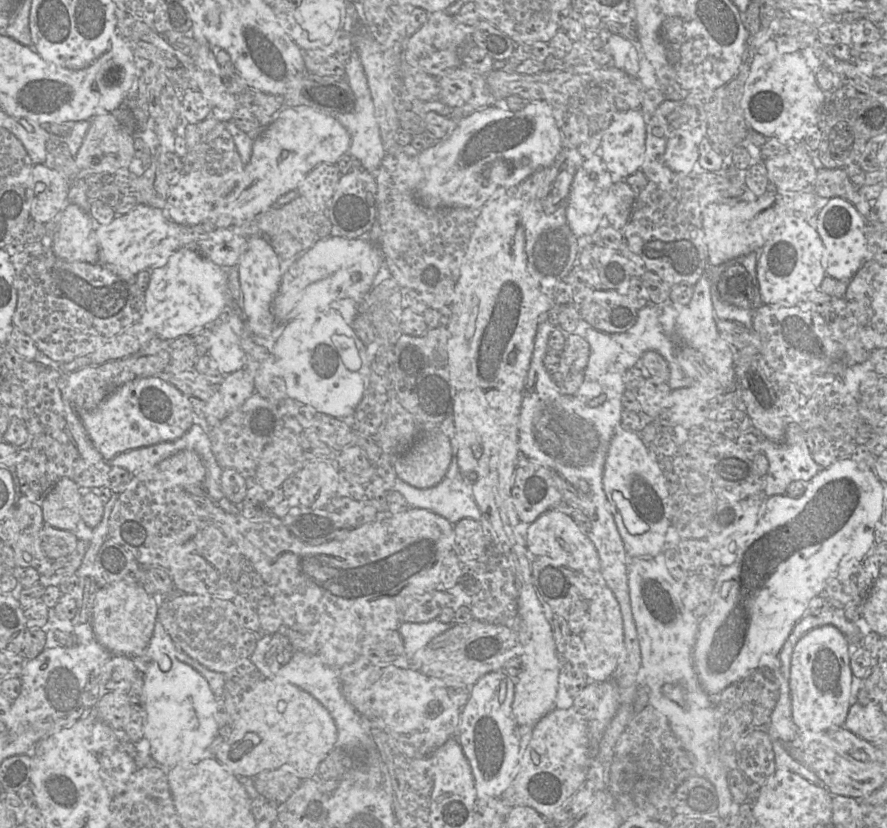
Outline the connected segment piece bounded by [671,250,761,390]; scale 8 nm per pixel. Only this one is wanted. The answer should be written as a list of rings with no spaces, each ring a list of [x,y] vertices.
[[[754,250],[717,266],[707,266],[705,273],[694,284],[694,292],[690,302],[686,305],[671,302],[676,311],[676,339],[681,344],[694,348],[702,354],[705,364],[715,373],[716,379],[724,390],[736,388],[735,355],[727,341],[719,334],[716,321],[717,319],[730,320],[745,327],[751,327],[754,309],[740,308],[723,301],[718,293],[717,284],[723,271],[735,263],[742,264],[749,272],[751,279],[758,281],[757,260],[760,251]]]

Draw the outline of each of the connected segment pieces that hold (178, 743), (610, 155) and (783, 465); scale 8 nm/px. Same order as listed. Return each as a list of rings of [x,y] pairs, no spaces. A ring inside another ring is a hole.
[[[171,658],[169,671],[160,670],[156,662],[151,662],[143,674],[145,726],[144,737],[150,744],[151,757],[162,769],[170,769],[181,764],[196,764],[202,759],[202,754],[212,744],[219,726],[215,720],[217,698],[212,692],[207,680],[189,665],[176,658]]]
[[[640,109],[615,116],[604,133],[599,154],[608,171],[618,180],[640,170],[646,148],[647,117]]]
[[[795,422],[787,424],[781,442],[762,437],[761,451],[769,461],[764,483],[766,495],[785,494],[791,482],[809,482],[823,469],[813,460],[805,440],[805,431]]]

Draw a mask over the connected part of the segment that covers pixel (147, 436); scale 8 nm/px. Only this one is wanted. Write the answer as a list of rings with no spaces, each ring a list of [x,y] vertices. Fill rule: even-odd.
[[[157,376],[127,382],[96,409],[78,415],[92,444],[108,462],[129,450],[176,441],[196,422],[186,397],[175,386]]]

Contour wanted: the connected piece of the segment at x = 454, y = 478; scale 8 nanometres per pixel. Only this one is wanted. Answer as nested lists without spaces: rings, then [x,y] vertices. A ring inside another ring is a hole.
[[[453,447],[450,466],[440,483],[430,488],[417,488],[397,477],[394,489],[404,496],[410,507],[430,510],[446,518],[452,525],[456,524],[463,518],[471,518],[480,522],[482,520],[482,514],[478,505],[459,470],[457,455],[455,455]]]

